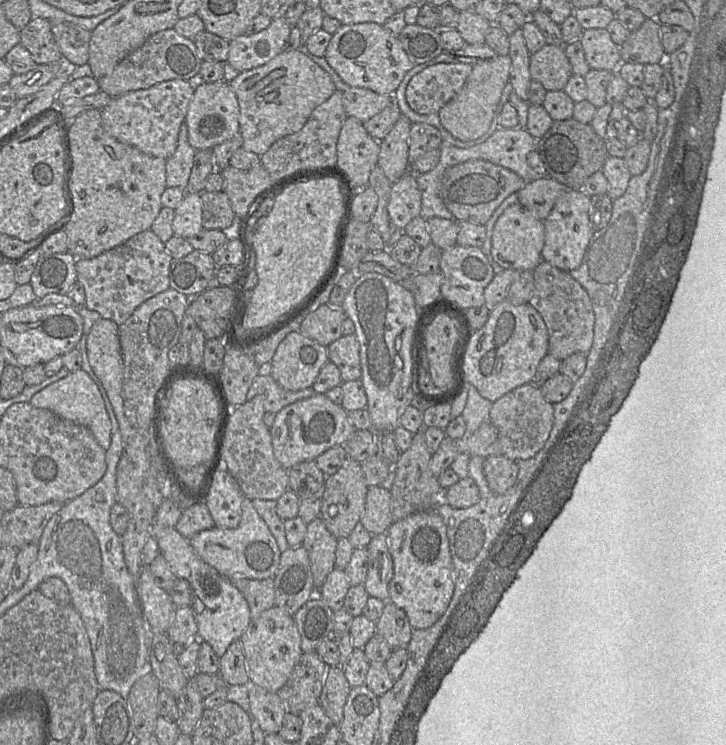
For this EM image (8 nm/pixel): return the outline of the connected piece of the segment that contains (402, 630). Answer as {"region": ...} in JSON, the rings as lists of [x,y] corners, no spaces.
{"region":[[[385,602],[385,608],[376,622],[376,634],[381,636],[394,649],[407,648],[412,628],[405,613],[391,602]]]}

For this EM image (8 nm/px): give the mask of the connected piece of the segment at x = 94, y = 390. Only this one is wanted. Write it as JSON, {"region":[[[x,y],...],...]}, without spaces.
{"region":[[[84,370],[69,372],[66,377],[35,393],[29,402],[34,407],[49,409],[66,420],[87,427],[104,450],[110,447],[110,418],[98,387]]]}

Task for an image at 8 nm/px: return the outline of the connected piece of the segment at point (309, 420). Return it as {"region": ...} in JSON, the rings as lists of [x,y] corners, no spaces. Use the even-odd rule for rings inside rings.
{"region":[[[317,393],[277,412],[270,434],[274,456],[287,469],[304,461],[314,461],[331,447],[344,446],[355,430],[348,412],[341,405],[332,402],[325,394]]]}

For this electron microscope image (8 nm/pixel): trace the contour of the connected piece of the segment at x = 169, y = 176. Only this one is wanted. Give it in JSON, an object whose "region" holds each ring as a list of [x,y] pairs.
{"region":[[[183,122],[180,127],[175,152],[166,160],[166,187],[185,191],[192,170],[196,150],[189,144],[188,129]]]}

